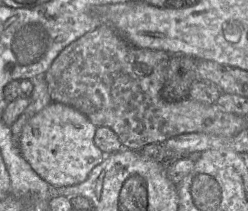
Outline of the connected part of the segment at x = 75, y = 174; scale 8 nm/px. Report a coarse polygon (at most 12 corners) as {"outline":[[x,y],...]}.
{"outline":[[52,101],[19,148],[53,188],[85,181],[106,156],[97,127]]}

